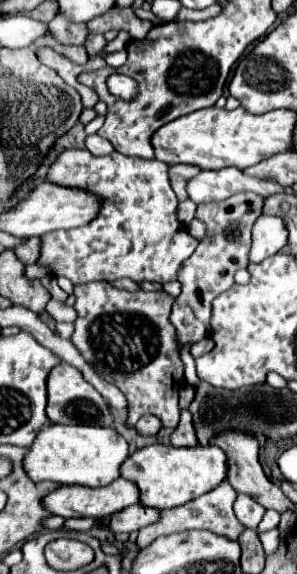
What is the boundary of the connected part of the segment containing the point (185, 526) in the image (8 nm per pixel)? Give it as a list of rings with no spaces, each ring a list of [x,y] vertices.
[[[225,480],[225,482],[221,482],[221,486],[217,486],[217,490],[211,490],[207,494],[183,504],[183,506],[177,506],[177,508],[171,508],[171,510],[161,510],[159,520],[155,524],[139,530],[137,544],[139,544],[139,548],[145,548],[159,536],[173,534],[173,532],[183,532],[183,530],[195,530],[195,528],[207,528],[207,530],[213,530],[217,534],[225,534],[227,538],[237,540],[237,534],[241,534],[243,526],[237,522],[237,516],[233,512],[233,502],[235,502],[235,490]]]

